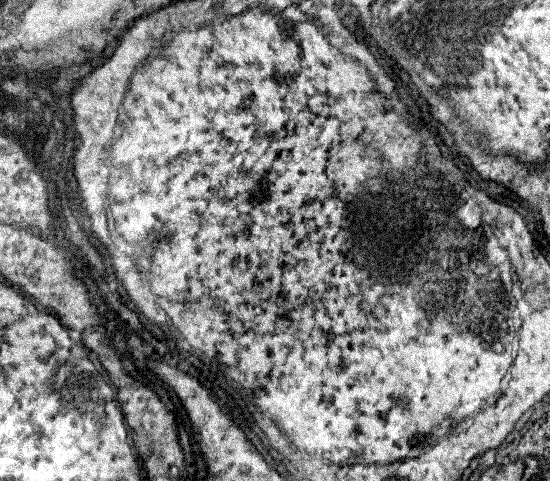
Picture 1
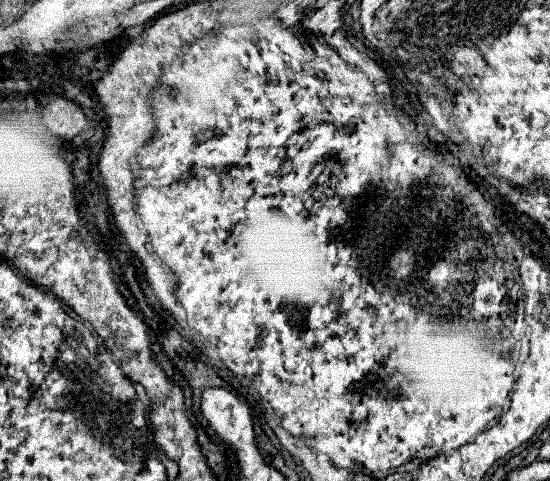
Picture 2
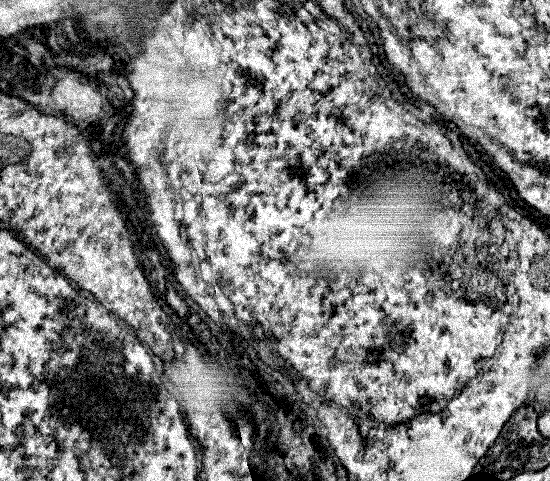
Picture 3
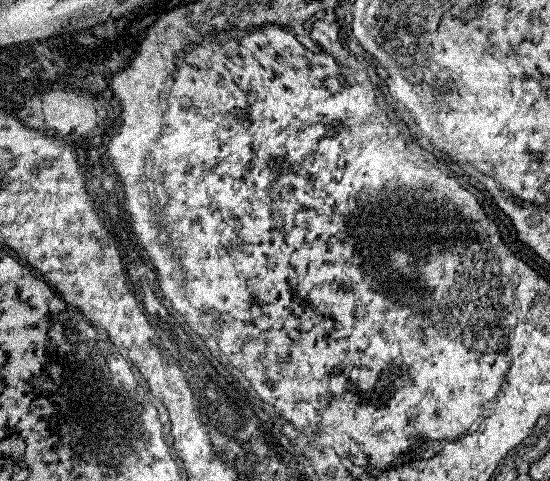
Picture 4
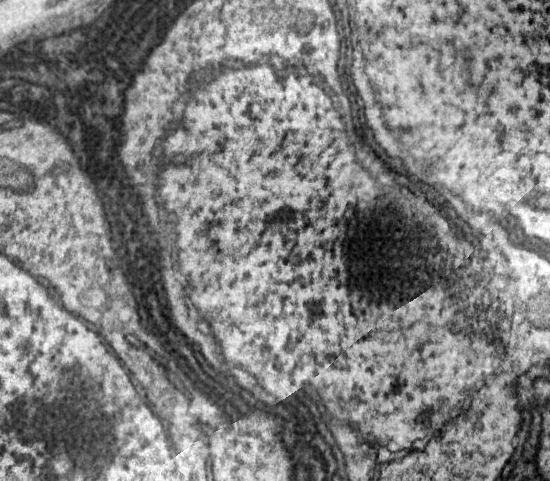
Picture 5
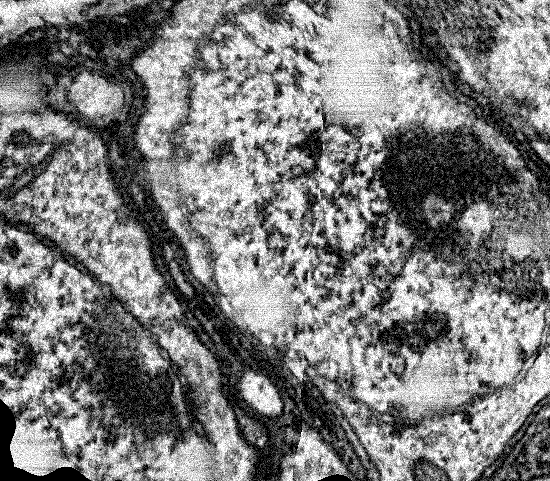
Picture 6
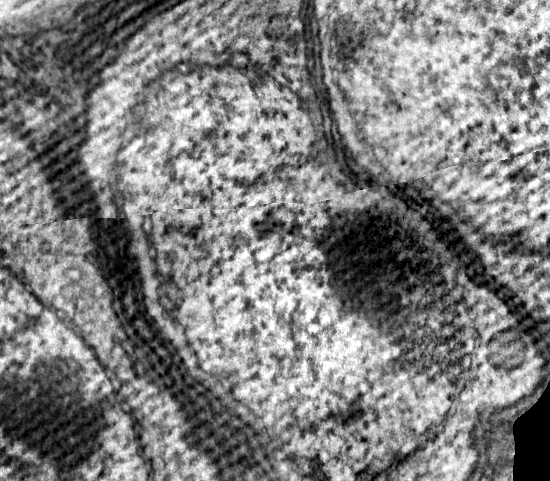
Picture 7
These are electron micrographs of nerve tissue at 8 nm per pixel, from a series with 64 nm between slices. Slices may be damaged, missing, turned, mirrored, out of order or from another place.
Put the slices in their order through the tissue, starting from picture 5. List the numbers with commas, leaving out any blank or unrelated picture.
5, 7, 3, 4, 6, 2, 1

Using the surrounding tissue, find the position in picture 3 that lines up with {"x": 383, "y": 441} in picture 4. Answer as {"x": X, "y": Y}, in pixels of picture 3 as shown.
{"x": 390, "y": 399}

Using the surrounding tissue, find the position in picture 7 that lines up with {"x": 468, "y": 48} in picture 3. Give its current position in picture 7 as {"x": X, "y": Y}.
{"x": 423, "y": 122}

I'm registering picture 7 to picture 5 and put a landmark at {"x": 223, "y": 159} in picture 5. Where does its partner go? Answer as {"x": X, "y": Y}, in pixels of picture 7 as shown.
{"x": 190, "y": 165}

